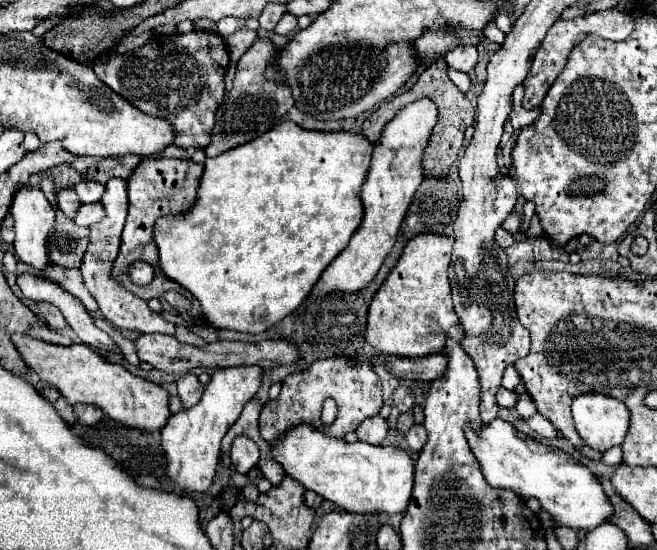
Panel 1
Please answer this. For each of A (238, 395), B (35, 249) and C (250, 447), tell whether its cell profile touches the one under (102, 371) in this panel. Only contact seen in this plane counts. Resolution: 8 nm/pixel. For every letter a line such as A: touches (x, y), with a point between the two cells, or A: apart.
A: touches (166, 422)
B: apart
C: apart

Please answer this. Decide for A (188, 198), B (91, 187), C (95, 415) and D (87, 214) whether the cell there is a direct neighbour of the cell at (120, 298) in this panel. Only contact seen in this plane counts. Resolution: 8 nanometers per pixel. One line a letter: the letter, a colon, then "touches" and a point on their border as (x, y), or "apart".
A: touches (121, 235)
B: touches (103, 193)
C: apart
D: touches (103, 217)

